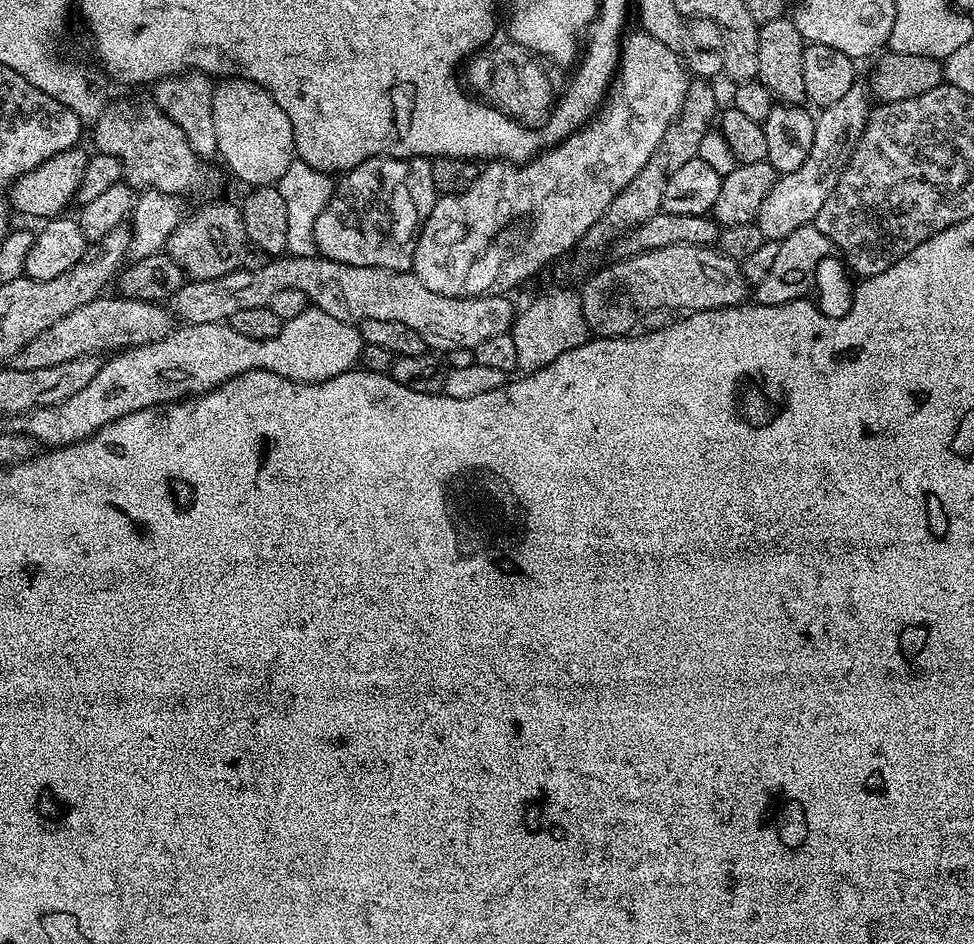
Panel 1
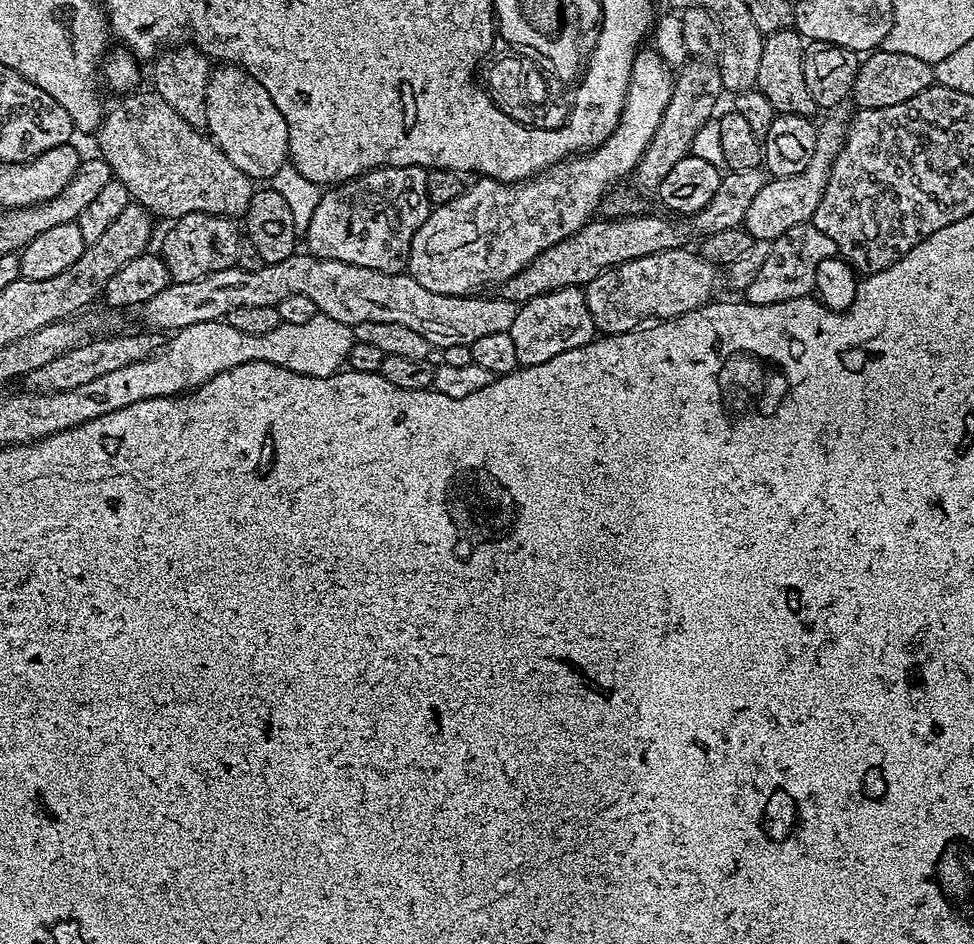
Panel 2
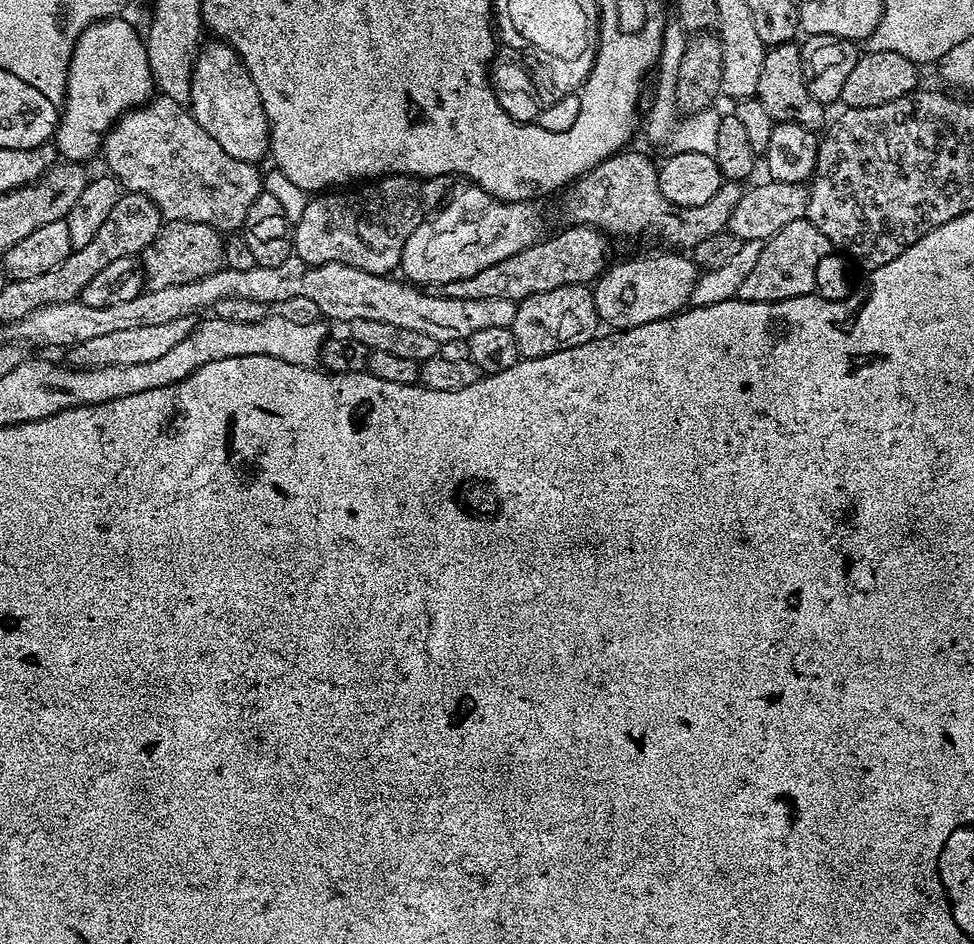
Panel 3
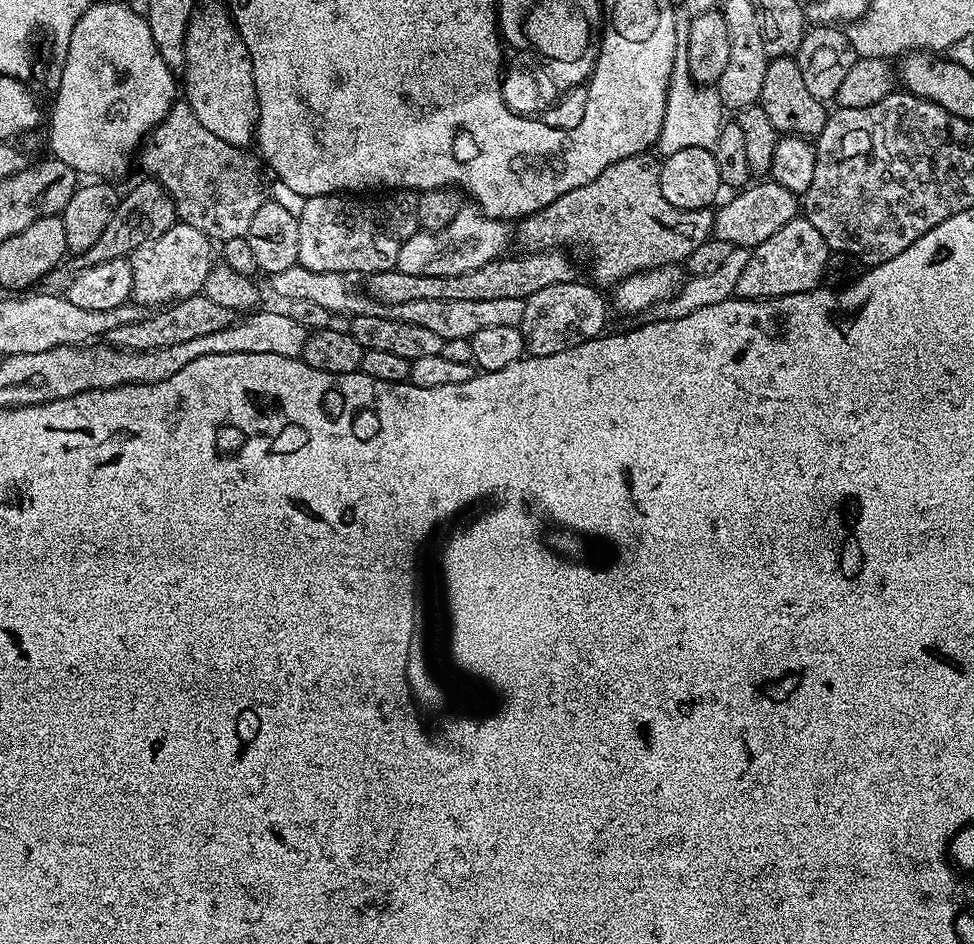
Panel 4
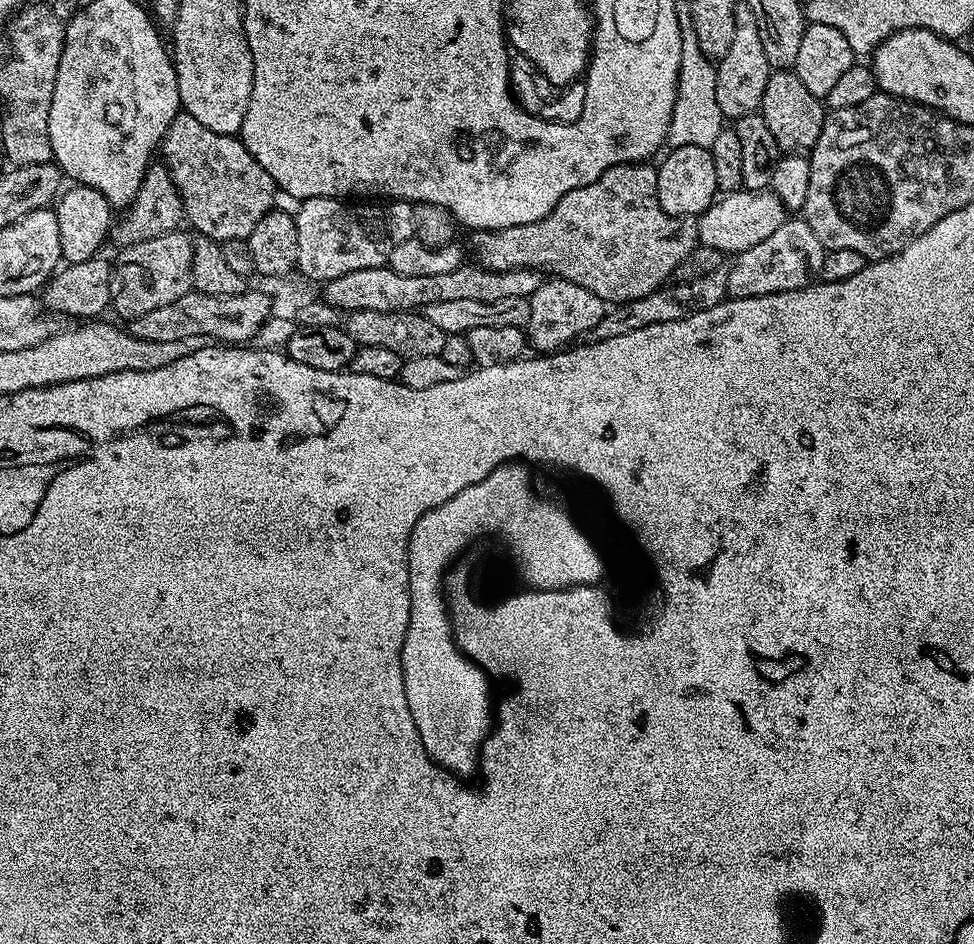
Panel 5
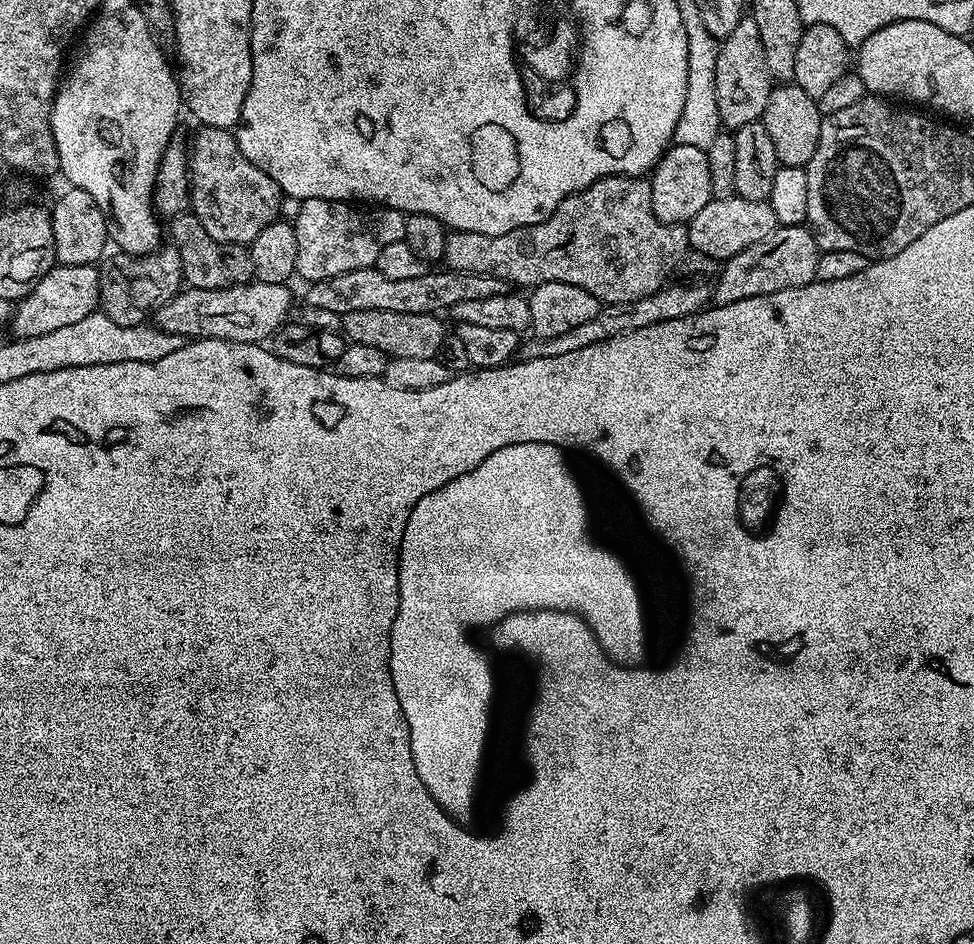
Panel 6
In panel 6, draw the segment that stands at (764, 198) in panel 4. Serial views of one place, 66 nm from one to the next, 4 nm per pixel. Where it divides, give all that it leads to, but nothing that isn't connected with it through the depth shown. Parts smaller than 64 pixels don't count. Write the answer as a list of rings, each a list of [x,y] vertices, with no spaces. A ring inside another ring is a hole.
[[[734,195],[721,200],[712,199],[694,218],[688,221],[688,247],[693,252],[710,254],[717,262],[729,260],[734,254],[746,250],[746,246],[754,246],[754,242],[762,242],[778,227],[776,215],[767,200],[747,200]]]

